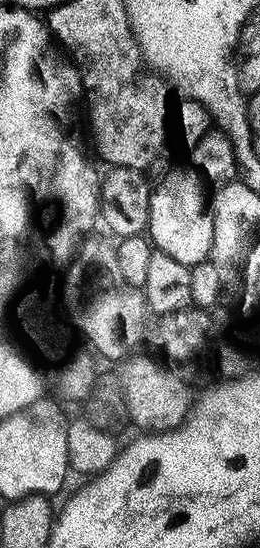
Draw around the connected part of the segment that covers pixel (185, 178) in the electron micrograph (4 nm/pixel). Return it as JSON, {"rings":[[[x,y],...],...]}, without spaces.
{"rings":[[[181,167],[178,171],[167,172],[161,184],[158,182],[154,186],[151,197],[148,238],[156,250],[167,253],[167,257],[175,257],[175,261],[188,267],[206,262],[213,250],[213,217],[204,186],[206,184],[196,170]]]}

